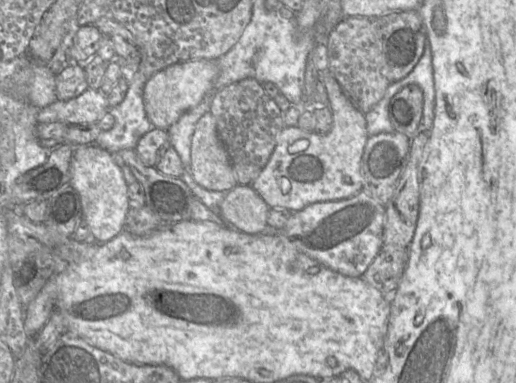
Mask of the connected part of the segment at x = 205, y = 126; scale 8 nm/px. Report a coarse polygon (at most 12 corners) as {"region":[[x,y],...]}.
{"region":[[211,111],[192,138],[190,172],[207,190],[238,185]]}

